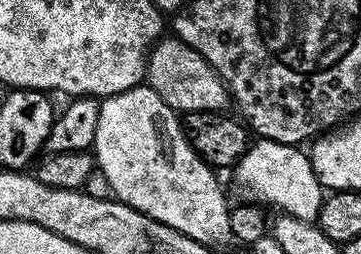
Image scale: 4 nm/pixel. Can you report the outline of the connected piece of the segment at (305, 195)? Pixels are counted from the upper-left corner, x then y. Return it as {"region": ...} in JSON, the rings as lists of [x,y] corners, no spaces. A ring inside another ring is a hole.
{"region":[[[259,138],[251,142],[236,164],[238,179],[246,183],[268,203],[276,203],[280,211],[294,218],[317,224],[322,208],[324,188],[310,164],[310,156],[301,146],[292,143],[277,143]]]}

